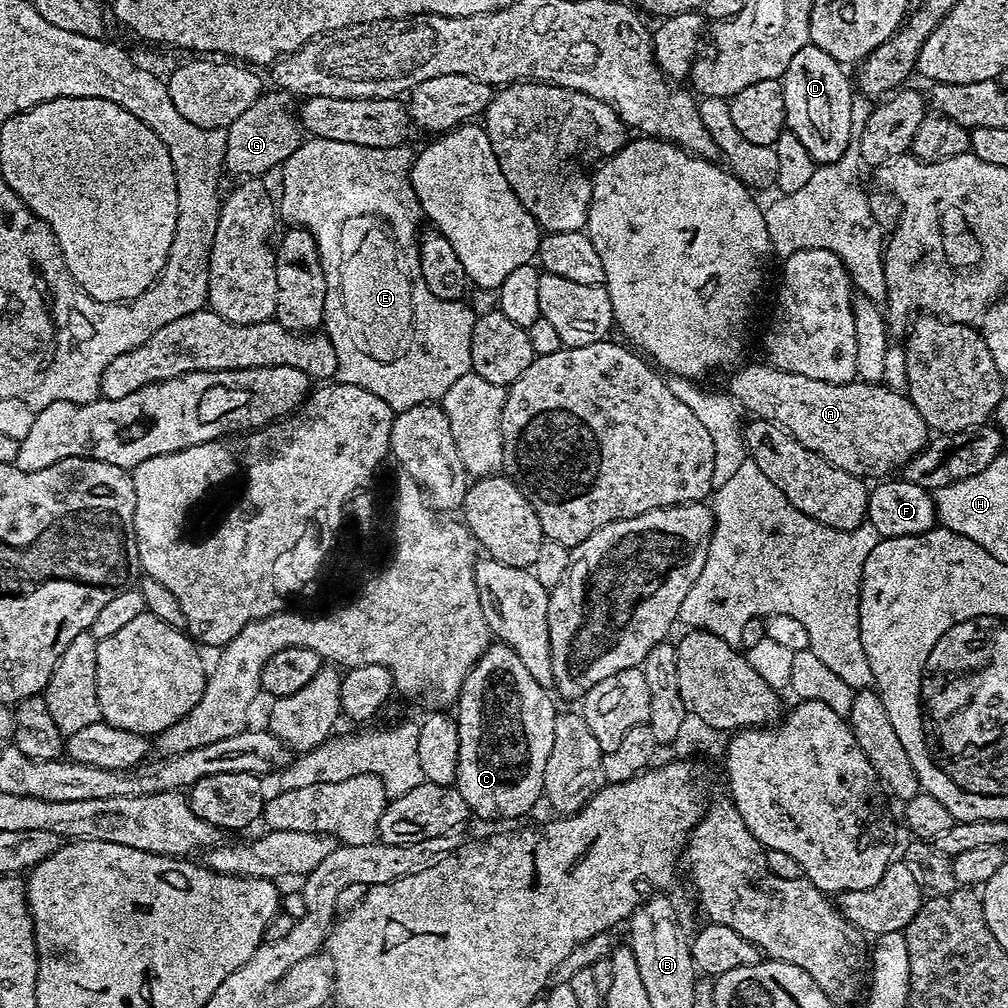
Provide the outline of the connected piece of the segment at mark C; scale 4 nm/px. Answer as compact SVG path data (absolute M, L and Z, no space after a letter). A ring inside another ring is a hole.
M489 643L487 652L466 678L460 699L454 705L460 739L454 786L462 798L466 798L473 817L512 820L541 803L546 762L554 746L554 722L558 715L555 702L549 689L534 682L534 674L526 670L526 662L522 662L510 646Z

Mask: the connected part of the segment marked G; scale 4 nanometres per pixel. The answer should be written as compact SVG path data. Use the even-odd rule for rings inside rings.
M268 90L257 98L254 106L250 106L250 110L246 110L240 117L234 118L234 122L226 130L228 137L226 138L224 166L229 173L232 171L236 178L263 177L264 172L270 171L271 168L279 169L284 161L290 158L290 154L294 154L294 150L298 150L298 146L302 143L302 125L297 113L293 109L292 112L288 109L292 100L293 97L283 90Z

